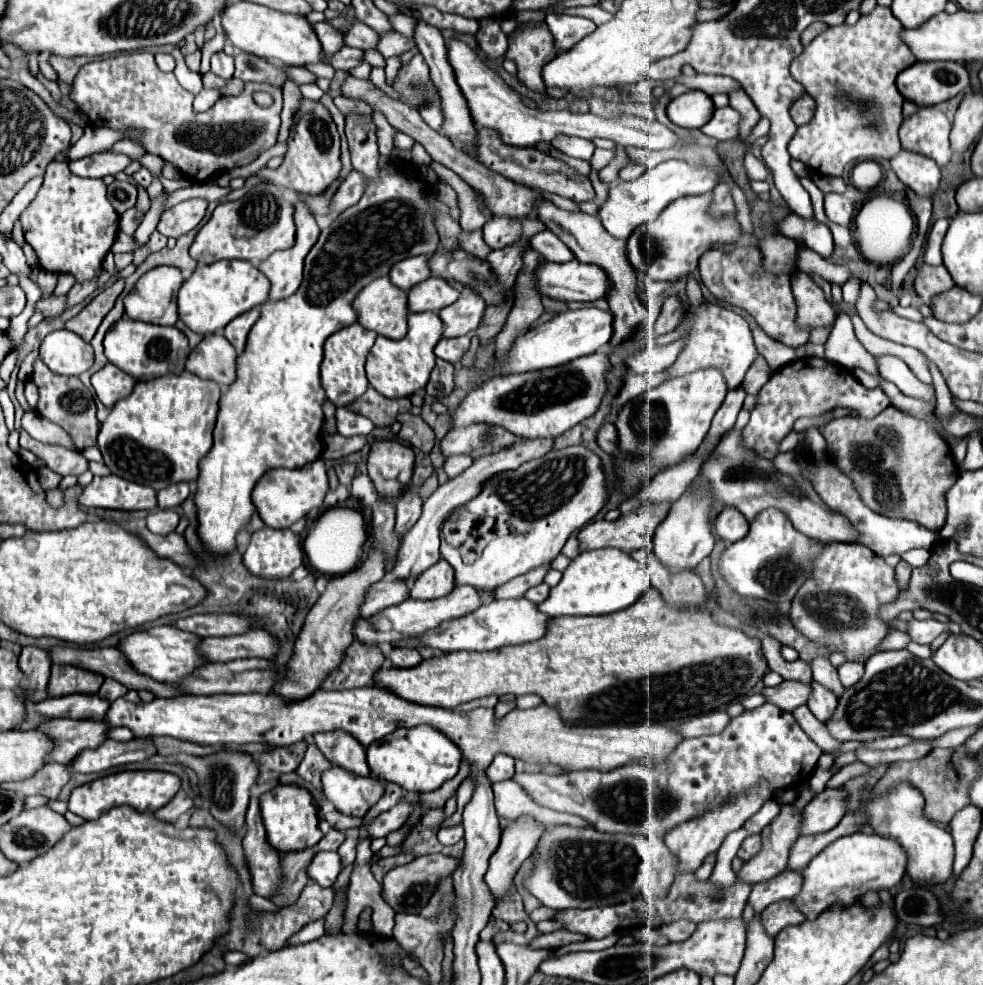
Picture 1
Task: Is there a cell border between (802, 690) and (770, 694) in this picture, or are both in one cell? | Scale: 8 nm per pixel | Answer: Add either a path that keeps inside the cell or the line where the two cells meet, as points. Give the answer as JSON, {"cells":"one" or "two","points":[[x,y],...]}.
{"cells":"one","points":[[786,692]]}

